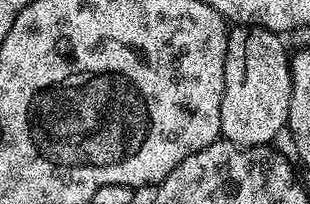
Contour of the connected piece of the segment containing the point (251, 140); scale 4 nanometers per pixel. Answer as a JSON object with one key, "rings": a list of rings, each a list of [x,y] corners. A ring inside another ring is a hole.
{"rings":[[[233,25],[228,31],[228,47],[226,48],[226,80],[224,81],[224,91],[222,92],[222,124],[220,133],[223,141],[232,142],[235,146],[266,146],[275,143],[275,138],[279,136],[288,125],[288,113],[290,112],[290,96],[292,95],[292,67],[290,65],[290,50],[284,47],[284,42],[279,33],[275,30],[267,30],[261,26]]]}

